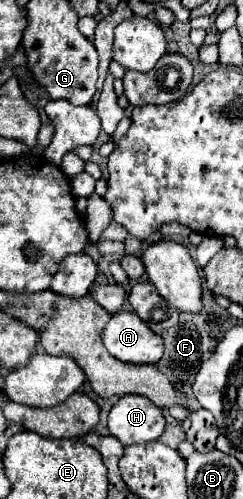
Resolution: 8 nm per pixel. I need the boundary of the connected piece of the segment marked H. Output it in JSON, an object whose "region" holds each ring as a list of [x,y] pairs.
{"region":[[[124,395],[108,415],[108,429],[124,447],[148,443],[164,433],[164,415],[148,397]]]}

